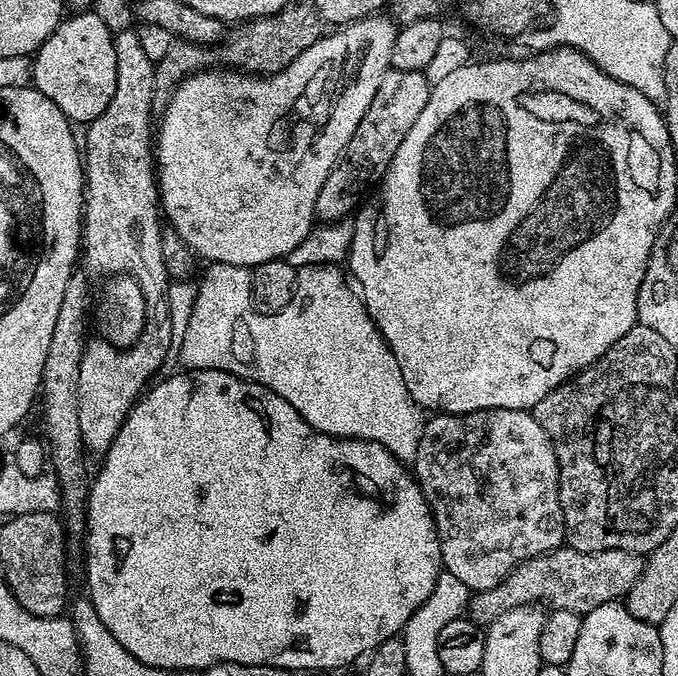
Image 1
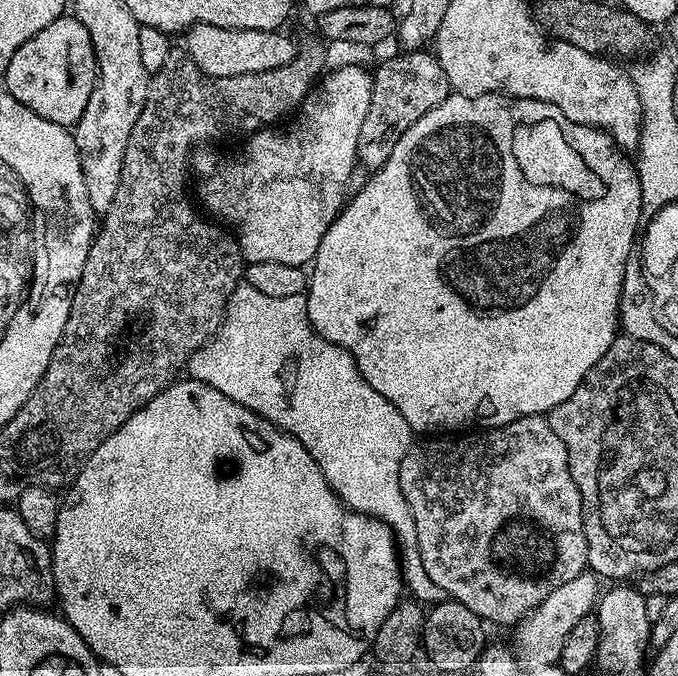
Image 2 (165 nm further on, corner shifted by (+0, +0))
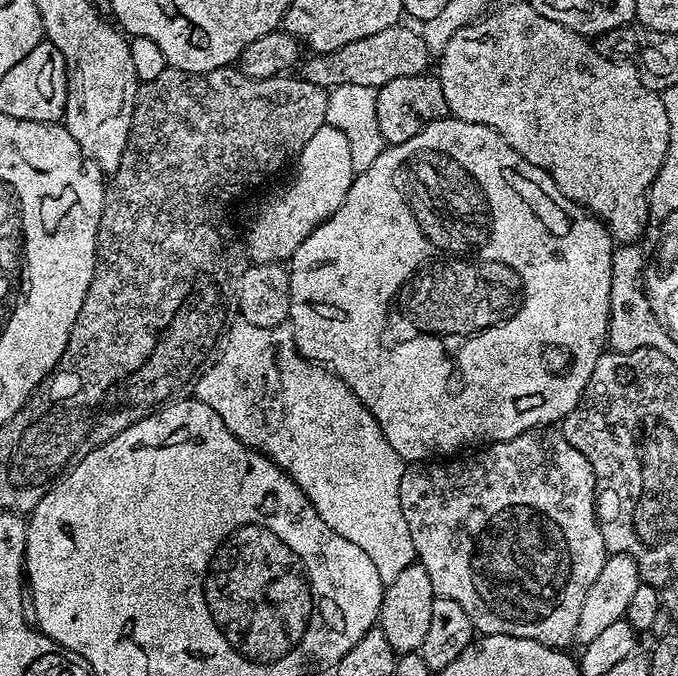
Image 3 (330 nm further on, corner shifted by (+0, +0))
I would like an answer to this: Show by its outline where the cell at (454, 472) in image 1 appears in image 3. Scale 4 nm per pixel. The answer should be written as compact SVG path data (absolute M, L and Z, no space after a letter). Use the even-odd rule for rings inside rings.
M552 426L531 428L518 434L518 438L488 444L479 450L472 450L455 458L433 458L409 463L402 474L400 505L402 518L406 518L406 526L410 526L410 538L414 542L416 560L424 567L426 574L430 574L430 582L437 596L454 598L454 602L458 602L458 606L462 606L462 610L470 614L470 622L477 633L486 636L526 638L544 644L548 648L561 650L567 649L567 644L576 640L576 627L582 614L582 602L586 602L590 586L598 582L598 574L602 574L602 566L610 553L602 542L602 530L596 520L596 479L592 464L578 450L574 450L570 442L566 442L563 431Z

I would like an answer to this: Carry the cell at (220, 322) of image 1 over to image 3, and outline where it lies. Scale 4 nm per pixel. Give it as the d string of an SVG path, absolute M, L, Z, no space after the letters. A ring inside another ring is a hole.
M239 318L226 329L222 347L214 362L209 363L194 381L195 399L206 402L222 422L247 448L261 452L273 460L310 498L322 522L330 530L342 534L346 542L362 546L378 566L384 585L394 582L406 566L416 560L410 526L402 518L400 487L406 462L386 442L376 419L366 406L323 364L313 364L301 356L294 342L294 334L287 323L278 326L254 326Z

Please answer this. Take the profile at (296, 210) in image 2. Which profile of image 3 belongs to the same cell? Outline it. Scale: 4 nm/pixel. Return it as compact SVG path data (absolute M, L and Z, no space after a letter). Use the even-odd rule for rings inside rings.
M326 122L302 146L294 161L296 177L281 192L276 192L256 212L248 224L246 256L253 264L278 264L291 261L294 250L310 238L312 231L342 206L350 190L354 173L350 166L350 142L342 130L332 128Z

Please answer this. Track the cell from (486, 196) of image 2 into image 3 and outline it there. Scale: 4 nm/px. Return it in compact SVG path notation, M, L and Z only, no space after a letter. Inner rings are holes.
M455 118L435 120L426 125L421 132L414 134L414 138L410 138L410 142L385 147L384 152L378 154L378 158L374 158L374 166L370 166L370 170L359 173L353 179L342 206L338 206L338 210L334 210L334 214L319 224L310 234L310 238L306 238L306 242L302 242L302 246L298 246L298 250L294 250L291 261L287 265L288 277L290 278L290 314L287 323L294 334L297 350L301 356L311 360L313 364L323 364L328 371L338 378L342 378L342 382L346 382L346 386L350 386L353 394L366 406L366 410L370 410L370 414L378 422L386 442L390 442L390 446L394 446L394 450L405 462L423 462L433 458L444 458L449 454L456 454L461 450L483 445L485 442L497 444L503 440L518 438L518 434L531 428L552 426L563 421L564 417L570 414L570 410L574 410L574 406L578 406L578 402L586 390L586 382L590 382L590 374L594 374L594 366L598 362L600 353L606 348L614 241L612 233L609 232L600 217L592 215L588 209L580 204L575 204L570 198L554 194L552 187L552 179L547 174L539 170L530 170L526 158L522 158L522 154L518 154L518 150L511 148L502 138L502 134L498 134L490 126Z

